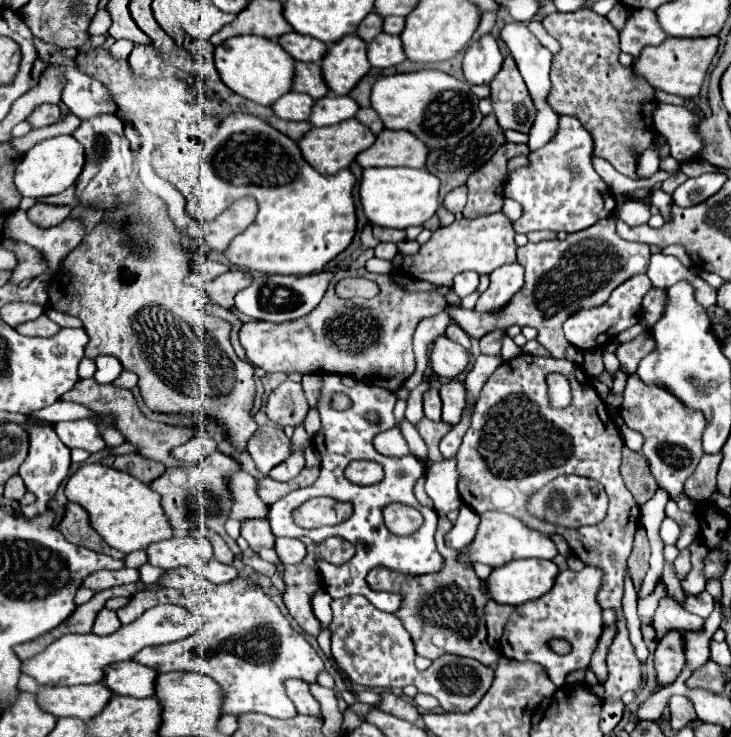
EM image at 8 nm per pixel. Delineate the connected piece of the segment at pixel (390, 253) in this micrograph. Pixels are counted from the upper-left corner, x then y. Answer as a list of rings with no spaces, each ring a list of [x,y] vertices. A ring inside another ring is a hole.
[[[388,242],[388,244],[378,244],[378,246],[374,248],[374,254],[376,254],[378,258],[384,258],[384,260],[392,260],[392,258],[396,256],[396,252],[398,252],[398,248],[396,248],[396,244],[392,244],[392,242]]]

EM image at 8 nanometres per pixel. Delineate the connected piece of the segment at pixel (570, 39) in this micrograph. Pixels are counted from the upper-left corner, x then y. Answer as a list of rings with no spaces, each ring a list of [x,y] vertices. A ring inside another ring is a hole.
[[[590,8],[568,14],[554,12],[546,16],[542,24],[548,34],[554,36],[562,46],[560,54],[552,58],[552,90],[548,94],[550,106],[558,114],[578,118],[594,140],[594,152],[608,160],[616,172],[638,180],[632,146],[638,152],[644,152],[652,144],[656,134],[652,128],[656,98],[652,86],[642,76],[634,74],[632,68],[624,68],[618,62],[618,30],[608,22],[608,18],[598,16]]]

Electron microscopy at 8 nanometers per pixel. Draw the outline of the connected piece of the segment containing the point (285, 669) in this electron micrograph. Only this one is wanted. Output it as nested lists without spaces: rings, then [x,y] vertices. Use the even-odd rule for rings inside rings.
[[[190,568],[166,570],[156,584],[160,586],[158,590],[142,590],[118,610],[120,622],[130,624],[158,604],[176,604],[190,610],[198,630],[180,642],[140,650],[134,658],[136,662],[158,672],[194,670],[212,676],[224,688],[224,696],[228,696],[224,700],[224,714],[258,712],[272,718],[292,718],[298,714],[294,702],[286,696],[284,682],[298,678],[312,684],[324,670],[324,662],[308,640],[292,630],[286,616],[260,586],[246,578],[234,578],[228,584],[216,586]]]

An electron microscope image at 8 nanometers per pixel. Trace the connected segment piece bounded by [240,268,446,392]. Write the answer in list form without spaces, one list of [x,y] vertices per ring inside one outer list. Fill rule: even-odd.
[[[340,268],[340,270],[336,270],[332,280],[342,280],[346,276],[370,278],[378,284],[380,292],[370,300],[366,300],[366,298],[342,300],[342,298],[334,296],[334,282],[332,282],[328,286],[322,302],[308,316],[302,316],[300,320],[292,320],[292,322],[284,322],[284,324],[252,320],[252,322],[244,324],[240,328],[240,344],[246,350],[248,360],[254,366],[264,368],[266,372],[286,372],[286,374],[292,374],[292,372],[300,372],[300,374],[332,372],[334,374],[336,372],[342,376],[352,374],[352,378],[358,382],[376,384],[376,386],[382,386],[390,392],[400,388],[414,372],[412,336],[414,336],[418,322],[442,312],[446,308],[446,298],[440,292],[408,292],[400,284],[396,284],[390,274],[372,274],[366,268],[358,268],[358,270],[342,270]]]

